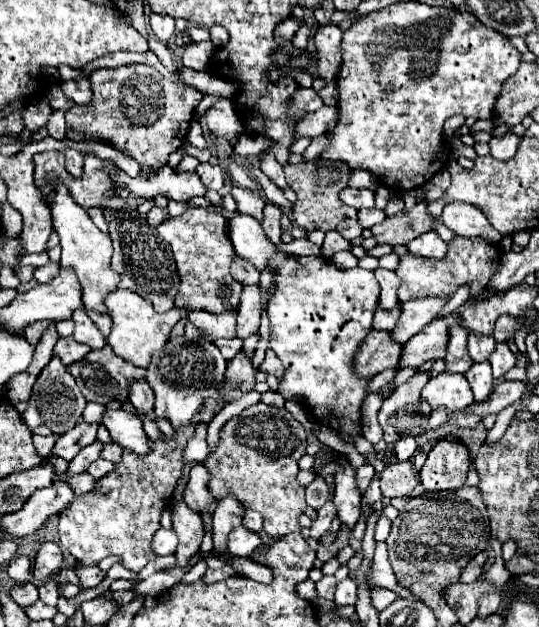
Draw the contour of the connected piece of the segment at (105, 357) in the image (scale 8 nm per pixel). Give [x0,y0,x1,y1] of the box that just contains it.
[66,346,146,402]

